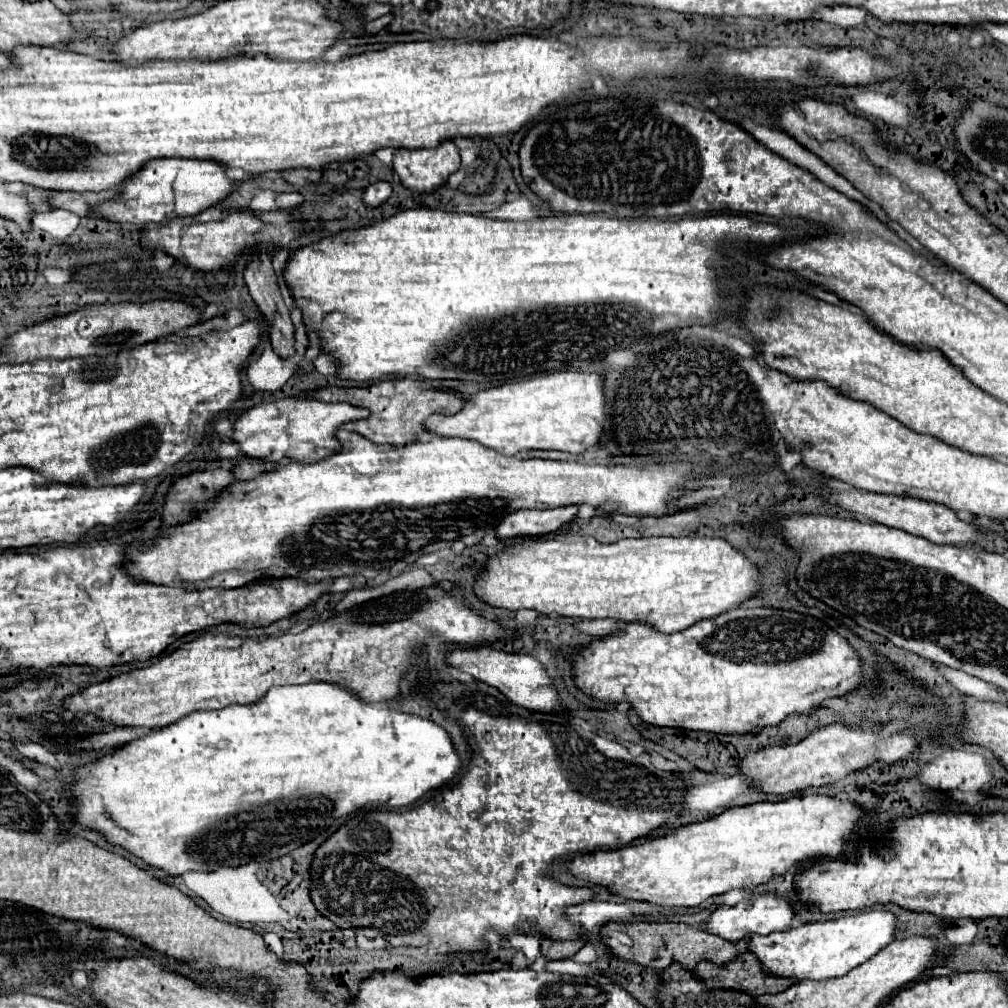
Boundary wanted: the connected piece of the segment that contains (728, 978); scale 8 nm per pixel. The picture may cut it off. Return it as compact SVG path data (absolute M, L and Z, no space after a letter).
M743 953L731 963L715 965L711 961L701 961L695 969L695 975L701 977L709 987L725 987L747 991L749 995L765 995L765 993L781 993L791 987L795 981L791 977L779 977L765 971L763 963L753 953Z

